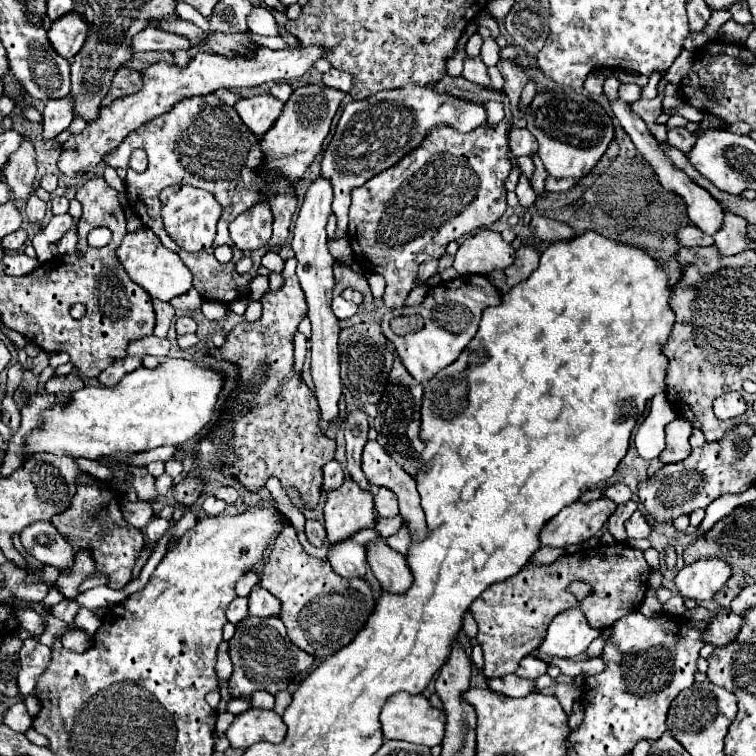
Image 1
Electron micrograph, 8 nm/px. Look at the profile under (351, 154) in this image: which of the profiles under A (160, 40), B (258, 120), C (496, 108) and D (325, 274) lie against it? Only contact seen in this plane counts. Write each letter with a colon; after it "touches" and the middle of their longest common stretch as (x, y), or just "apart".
A: apart
B: apart
C: touches (485, 111)
D: touches (331, 191)

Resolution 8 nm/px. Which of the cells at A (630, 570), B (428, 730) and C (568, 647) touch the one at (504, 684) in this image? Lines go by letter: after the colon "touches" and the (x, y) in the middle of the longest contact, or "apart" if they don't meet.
A: touches (501, 676)
B: apart
C: apart

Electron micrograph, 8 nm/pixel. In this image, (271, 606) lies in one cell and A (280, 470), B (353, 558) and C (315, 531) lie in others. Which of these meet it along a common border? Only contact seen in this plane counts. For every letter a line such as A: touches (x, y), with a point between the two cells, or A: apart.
A: apart
B: apart
C: apart

